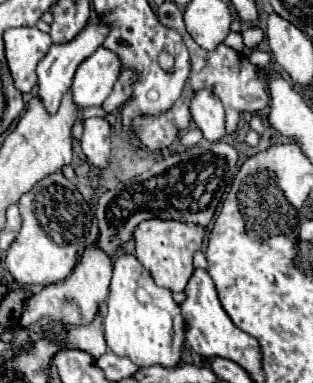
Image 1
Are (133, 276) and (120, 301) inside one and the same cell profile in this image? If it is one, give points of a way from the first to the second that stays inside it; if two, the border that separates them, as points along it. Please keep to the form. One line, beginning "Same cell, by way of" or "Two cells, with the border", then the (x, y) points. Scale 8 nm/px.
Same cell, by way of (127, 286)

